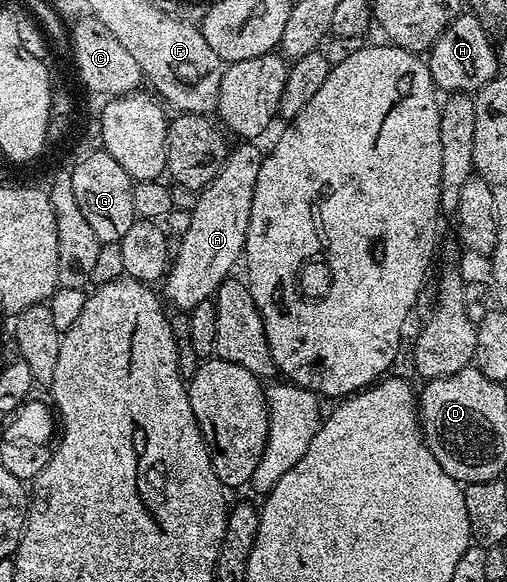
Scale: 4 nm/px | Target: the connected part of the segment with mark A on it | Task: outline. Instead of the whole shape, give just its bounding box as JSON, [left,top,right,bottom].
[162,142,262,310]

